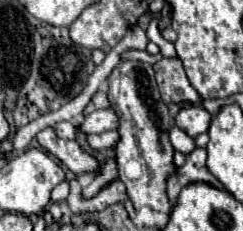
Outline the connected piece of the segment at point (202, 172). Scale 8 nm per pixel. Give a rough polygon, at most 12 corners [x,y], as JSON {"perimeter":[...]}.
{"perimeter":[[205,149],[187,155],[167,183],[167,195],[175,203],[189,183],[221,183],[209,173]]}

